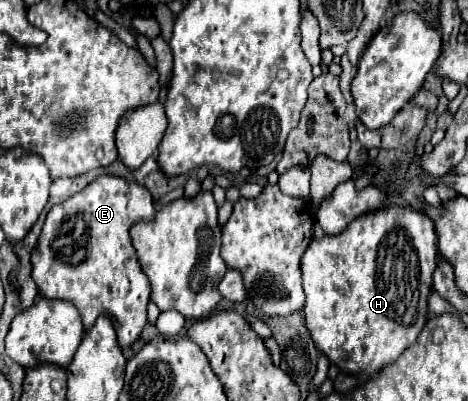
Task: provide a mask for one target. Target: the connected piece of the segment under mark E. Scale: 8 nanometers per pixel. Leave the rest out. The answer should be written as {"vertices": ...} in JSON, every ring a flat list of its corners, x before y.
{"vertices":[[100,176,78,194,52,206,46,216,38,244,32,252,32,278,40,294,44,298,62,298,72,302,80,310,86,330,94,326,98,316,110,316,118,334,118,344,122,348,132,346,148,322,146,306,150,302,150,282,140,268,136,250,132,246,130,228,138,222,148,222,154,216,154,198,148,188,140,184,128,184,124,178,118,176]]}

